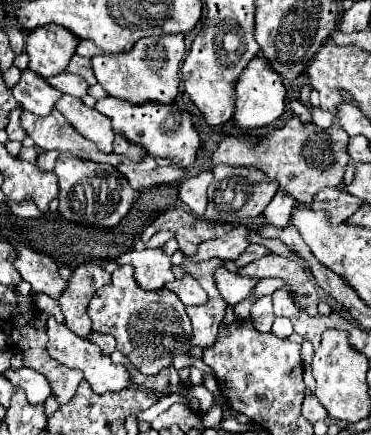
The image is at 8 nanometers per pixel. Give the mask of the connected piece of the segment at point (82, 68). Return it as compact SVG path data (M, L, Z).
M74 54L72 60L70 60L70 66L68 66L68 72L82 76L90 86L96 84L96 78L94 78L94 72L92 72L92 66L90 66L90 58Z

